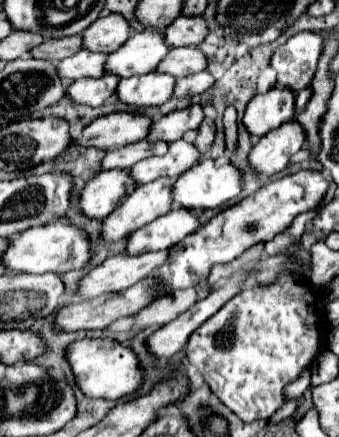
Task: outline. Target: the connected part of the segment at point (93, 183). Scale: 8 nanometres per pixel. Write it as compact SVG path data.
M124 169L100 171L82 189L80 213L88 219L102 221L128 195L130 187L134 187L134 181L130 179L128 171Z

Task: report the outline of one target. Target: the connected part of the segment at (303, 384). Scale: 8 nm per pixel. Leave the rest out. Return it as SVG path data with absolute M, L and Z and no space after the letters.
M308 367L308 371L304 371L304 375L300 375L300 379L296 379L296 381L292 381L292 383L288 383L288 387L284 387L284 399L286 401L290 401L290 399L298 399L306 389L308 389L308 385L310 385L310 367Z

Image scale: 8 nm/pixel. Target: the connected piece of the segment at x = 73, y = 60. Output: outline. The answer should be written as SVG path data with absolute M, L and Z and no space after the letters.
M78 51L76 55L56 63L56 71L64 81L76 81L82 77L102 77L104 75L104 61L108 55L104 53L90 53Z

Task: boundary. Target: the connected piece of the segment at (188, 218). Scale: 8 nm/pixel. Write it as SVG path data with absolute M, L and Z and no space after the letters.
M174 207L166 215L158 217L156 221L140 227L128 237L126 253L128 255L142 255L148 251L162 251L180 243L186 235L194 233L200 227L196 215L188 209Z

